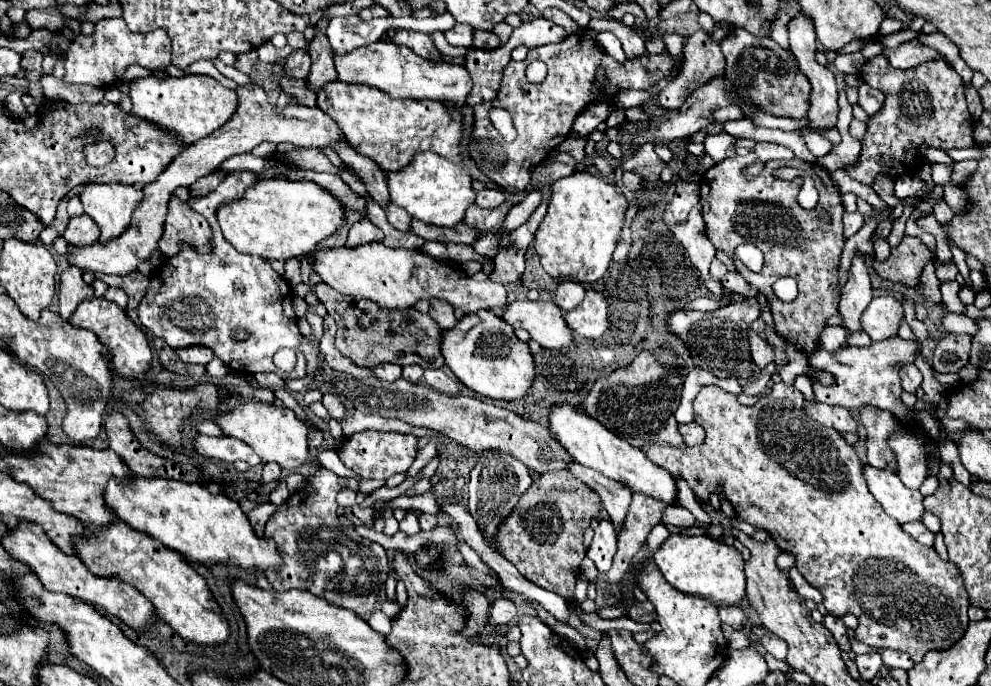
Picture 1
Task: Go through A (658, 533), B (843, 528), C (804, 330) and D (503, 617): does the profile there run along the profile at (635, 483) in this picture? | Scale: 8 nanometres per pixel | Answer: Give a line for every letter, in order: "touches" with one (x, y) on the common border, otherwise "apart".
A: apart
B: touches (659, 465)
C: apart
D: apart

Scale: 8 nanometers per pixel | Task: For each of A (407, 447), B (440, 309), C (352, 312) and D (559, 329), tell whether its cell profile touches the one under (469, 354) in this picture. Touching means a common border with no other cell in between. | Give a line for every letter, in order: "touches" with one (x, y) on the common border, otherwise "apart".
A: apart
B: touches (451, 327)
C: touches (441, 348)
D: touches (506, 320)

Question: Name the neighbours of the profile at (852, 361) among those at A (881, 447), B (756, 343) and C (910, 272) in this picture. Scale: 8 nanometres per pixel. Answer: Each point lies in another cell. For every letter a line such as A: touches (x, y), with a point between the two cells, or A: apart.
A: touches (880, 409)
B: apart
C: apart

